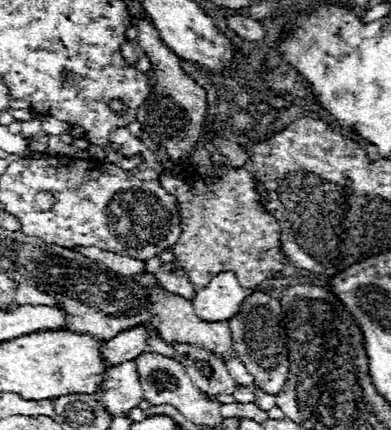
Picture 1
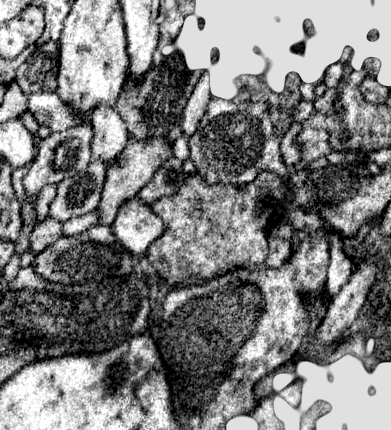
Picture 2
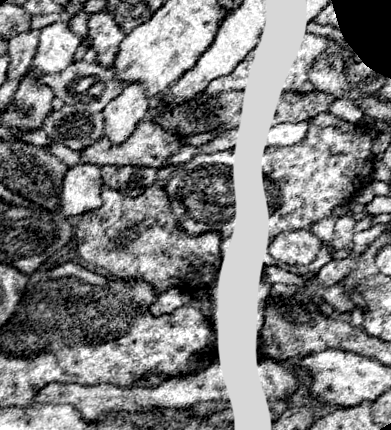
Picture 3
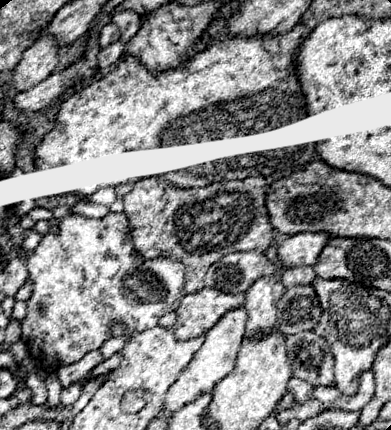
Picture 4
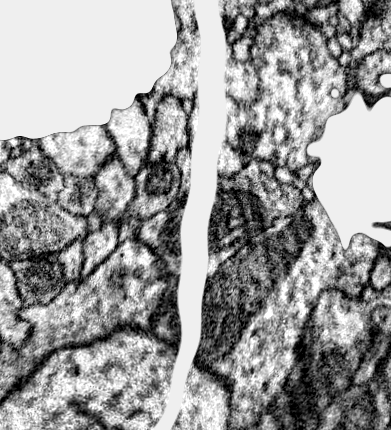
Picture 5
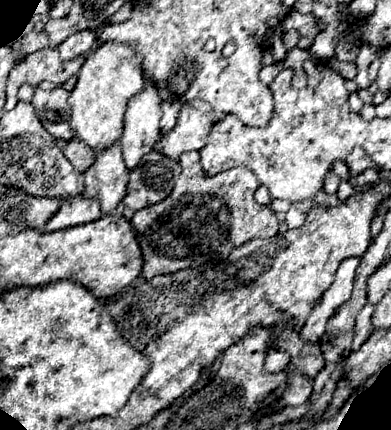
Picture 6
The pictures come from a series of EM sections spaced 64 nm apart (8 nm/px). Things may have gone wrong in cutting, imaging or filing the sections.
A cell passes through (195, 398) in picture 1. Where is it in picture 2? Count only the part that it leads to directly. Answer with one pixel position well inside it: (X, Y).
(64, 155)

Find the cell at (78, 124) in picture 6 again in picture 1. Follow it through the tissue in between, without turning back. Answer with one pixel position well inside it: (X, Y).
(42, 365)

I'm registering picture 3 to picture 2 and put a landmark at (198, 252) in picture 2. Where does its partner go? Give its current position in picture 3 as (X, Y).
(109, 250)

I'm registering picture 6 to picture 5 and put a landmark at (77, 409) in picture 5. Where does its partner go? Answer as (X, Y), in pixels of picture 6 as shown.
(5, 351)

